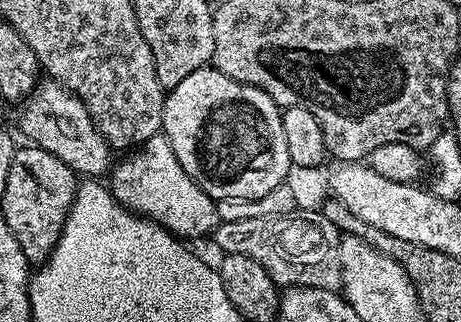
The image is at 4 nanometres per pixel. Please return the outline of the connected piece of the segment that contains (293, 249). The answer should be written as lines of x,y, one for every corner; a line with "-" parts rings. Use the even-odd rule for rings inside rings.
310,218
306,224
282,224
282,228
278,228
278,236
274,236
274,224
262,224
264,219
219,223
212,233
212,240
223,248
225,255
250,256
264,266
264,270
279,285
341,289
342,271
338,265
340,232
330,232
330,228
314,228
318,220

